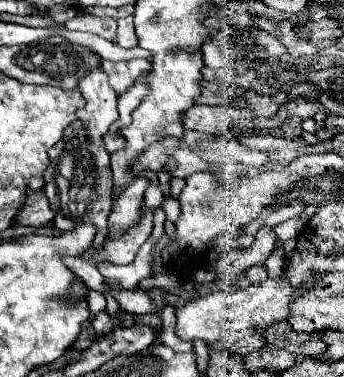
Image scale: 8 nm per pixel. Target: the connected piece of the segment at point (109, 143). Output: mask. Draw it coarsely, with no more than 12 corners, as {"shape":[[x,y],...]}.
{"shape":[[120,132],[104,134],[106,150],[112,154],[124,148]]}

